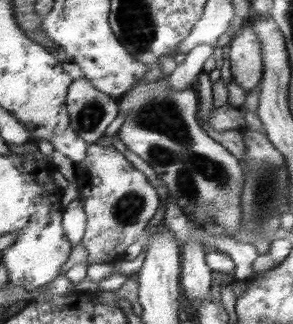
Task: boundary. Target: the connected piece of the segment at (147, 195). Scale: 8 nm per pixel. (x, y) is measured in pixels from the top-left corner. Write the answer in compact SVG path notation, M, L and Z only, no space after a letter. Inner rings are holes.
M100 142L89 144L84 161L74 162L74 179L87 217L81 243L88 253L88 263L117 261L126 248L142 236L144 227L156 215L160 205L156 189L148 183L142 171L134 169L132 162L126 161L120 151L113 146L104 147Z

